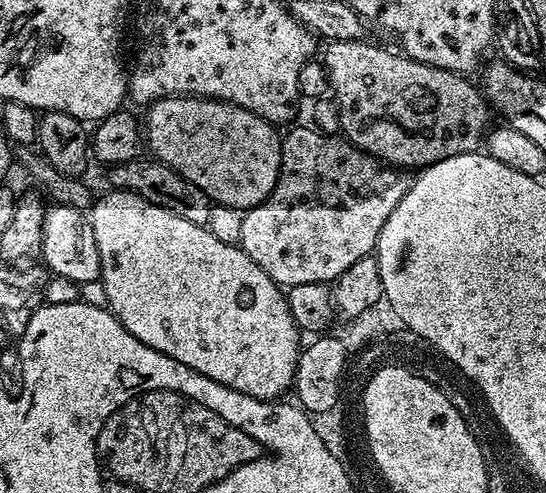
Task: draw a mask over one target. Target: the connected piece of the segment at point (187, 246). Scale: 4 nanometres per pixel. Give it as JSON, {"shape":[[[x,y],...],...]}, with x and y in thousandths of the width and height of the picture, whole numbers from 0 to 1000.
{"shape":[[[218,383],[200,385],[200,396],[190,396],[174,406],[165,422],[165,442],[172,465],[172,485],[179,489],[179,513],[183,515],[183,572],[192,580],[198,629],[212,641],[212,647],[227,661],[238,677],[253,684],[267,700],[319,724],[319,732],[333,732],[348,748],[429,789],[436,797],[451,797],[458,805],[474,809],[511,811],[520,791],[537,783],[542,748],[549,732],[553,710],[553,673],[544,663],[538,643],[531,635],[527,600],[516,588],[513,576],[504,574],[438,497],[399,489],[392,473],[385,473],[379,458],[364,460],[348,448],[339,448],[335,440],[326,440],[326,432],[311,432],[311,424],[297,424],[297,416],[275,416],[260,400],[253,400],[244,387],[222,387]]]}

